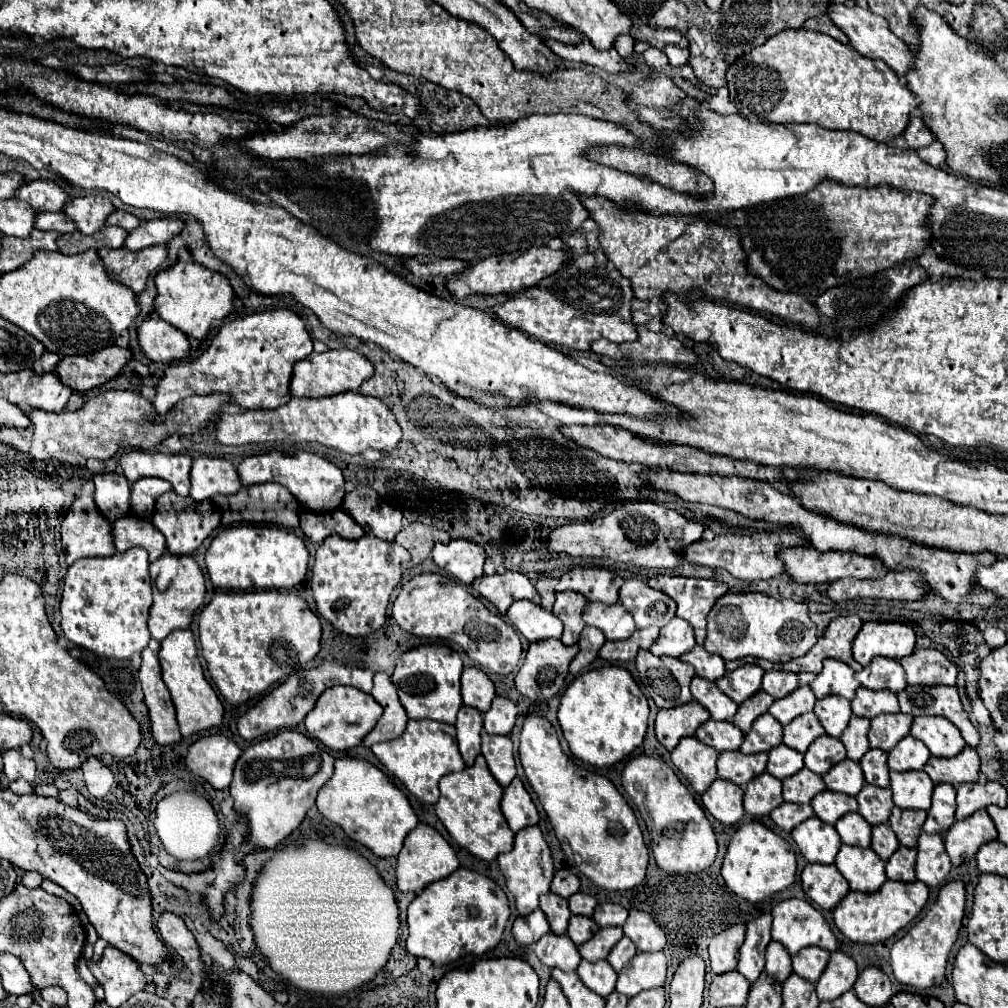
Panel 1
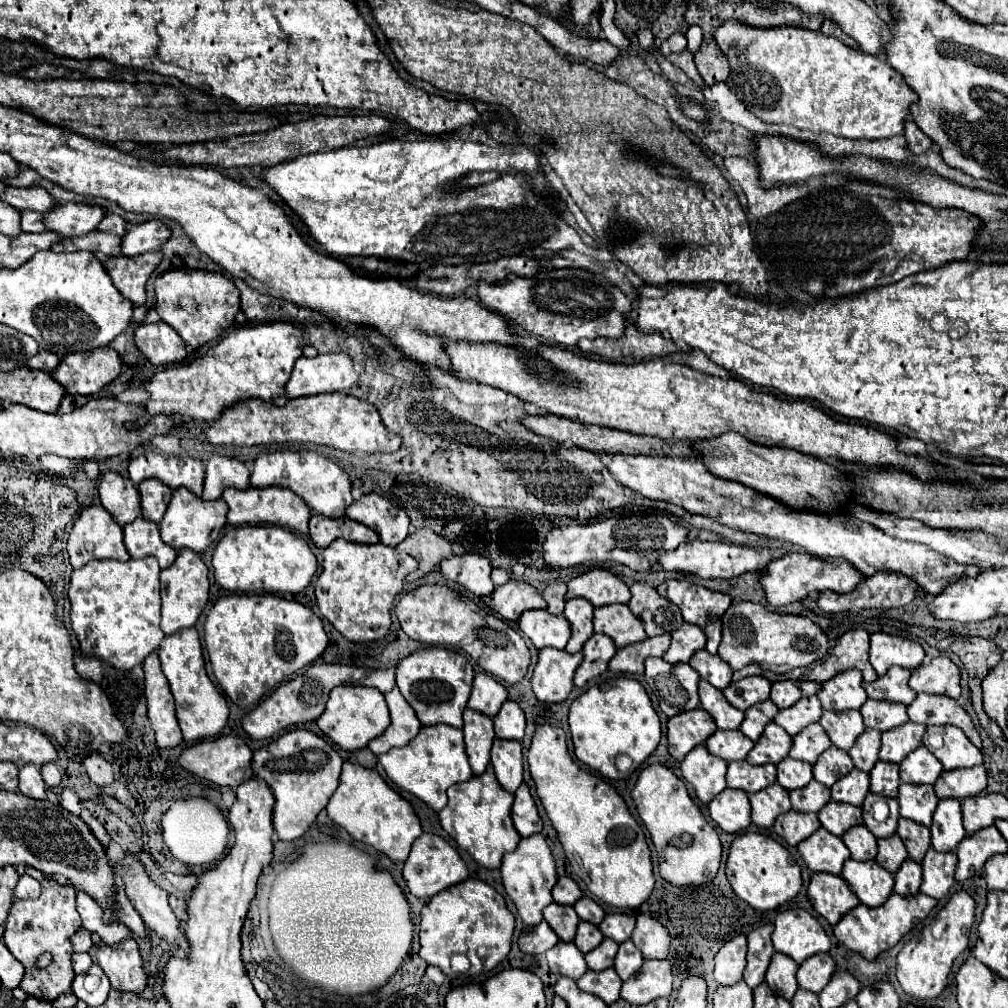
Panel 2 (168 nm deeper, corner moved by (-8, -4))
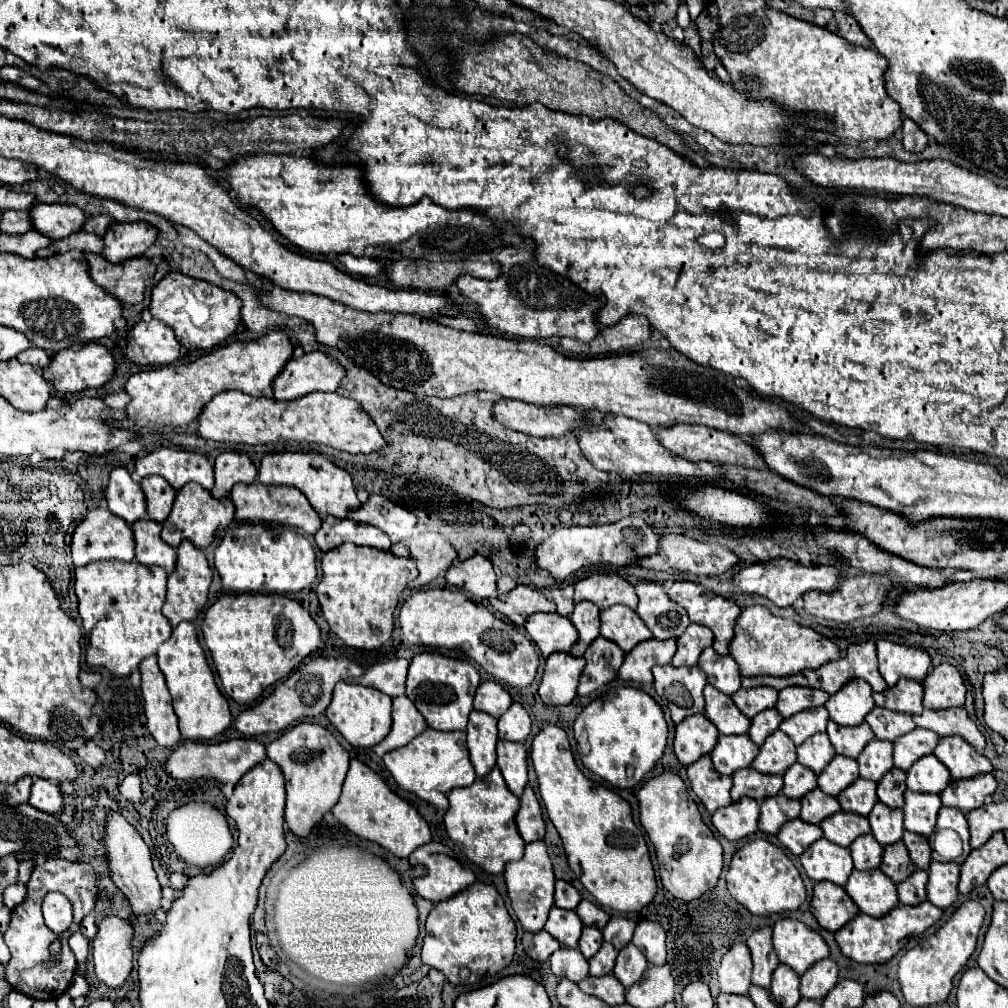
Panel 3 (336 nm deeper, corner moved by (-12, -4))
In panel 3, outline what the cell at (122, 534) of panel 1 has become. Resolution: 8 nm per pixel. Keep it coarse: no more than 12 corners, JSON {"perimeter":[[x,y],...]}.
{"perimeter":[[150,519],[132,525],[136,559],[176,567],[176,549],[162,541],[162,525]]}

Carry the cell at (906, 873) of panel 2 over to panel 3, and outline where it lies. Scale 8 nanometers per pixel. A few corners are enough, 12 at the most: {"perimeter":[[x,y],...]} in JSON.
{"perimeter":[[916,869],[898,883],[900,903],[926,899],[928,873]]}

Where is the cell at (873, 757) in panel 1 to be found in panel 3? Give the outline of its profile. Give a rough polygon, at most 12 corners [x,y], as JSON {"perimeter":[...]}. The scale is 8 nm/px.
{"perimeter":[[890,769],[878,783],[878,799],[904,805],[906,773]]}

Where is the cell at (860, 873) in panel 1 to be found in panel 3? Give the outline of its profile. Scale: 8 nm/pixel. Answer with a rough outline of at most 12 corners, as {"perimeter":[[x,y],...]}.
{"perimeter":[[854,869],[844,889],[858,909],[882,917],[898,905],[880,869]]}

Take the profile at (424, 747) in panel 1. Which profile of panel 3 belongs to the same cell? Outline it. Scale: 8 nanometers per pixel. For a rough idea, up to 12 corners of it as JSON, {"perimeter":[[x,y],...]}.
{"perimeter":[[426,729],[384,755],[396,783],[448,809],[476,773],[464,731]]}

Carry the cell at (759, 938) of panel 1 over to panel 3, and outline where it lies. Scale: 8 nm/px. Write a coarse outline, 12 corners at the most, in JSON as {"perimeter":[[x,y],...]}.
{"perimeter":[[772,927],[754,931],[746,943],[754,961],[752,985],[770,989],[780,963]]}

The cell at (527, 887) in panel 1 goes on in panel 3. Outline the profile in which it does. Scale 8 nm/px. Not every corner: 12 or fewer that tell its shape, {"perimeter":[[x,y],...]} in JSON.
{"perimeter":[[544,841],[506,865],[524,931],[544,929],[556,883]]}

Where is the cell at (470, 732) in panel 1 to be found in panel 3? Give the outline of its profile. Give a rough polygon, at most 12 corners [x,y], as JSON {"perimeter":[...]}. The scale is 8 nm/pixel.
{"perimeter":[[472,711],[468,751],[478,777],[496,765],[498,719]]}

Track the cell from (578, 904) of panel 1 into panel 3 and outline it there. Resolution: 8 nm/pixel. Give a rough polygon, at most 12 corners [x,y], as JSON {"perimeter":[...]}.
{"perimeter":[[586,899],[576,913],[584,925],[604,929],[610,915]]}

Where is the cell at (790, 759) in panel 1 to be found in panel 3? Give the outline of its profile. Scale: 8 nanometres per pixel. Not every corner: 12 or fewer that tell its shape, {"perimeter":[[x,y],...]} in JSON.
{"perimeter":[[800,763],[784,773],[782,793],[800,799],[816,787],[816,773]]}

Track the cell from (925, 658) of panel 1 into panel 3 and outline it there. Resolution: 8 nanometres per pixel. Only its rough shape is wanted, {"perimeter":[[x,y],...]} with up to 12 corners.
{"perimeter":[[942,663],[922,681],[924,707],[962,707],[960,671]]}

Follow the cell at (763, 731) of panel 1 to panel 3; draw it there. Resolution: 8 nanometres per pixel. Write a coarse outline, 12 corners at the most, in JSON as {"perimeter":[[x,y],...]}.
{"perimeter":[[776,729],[760,747],[752,767],[782,775],[796,763],[796,745]]}

